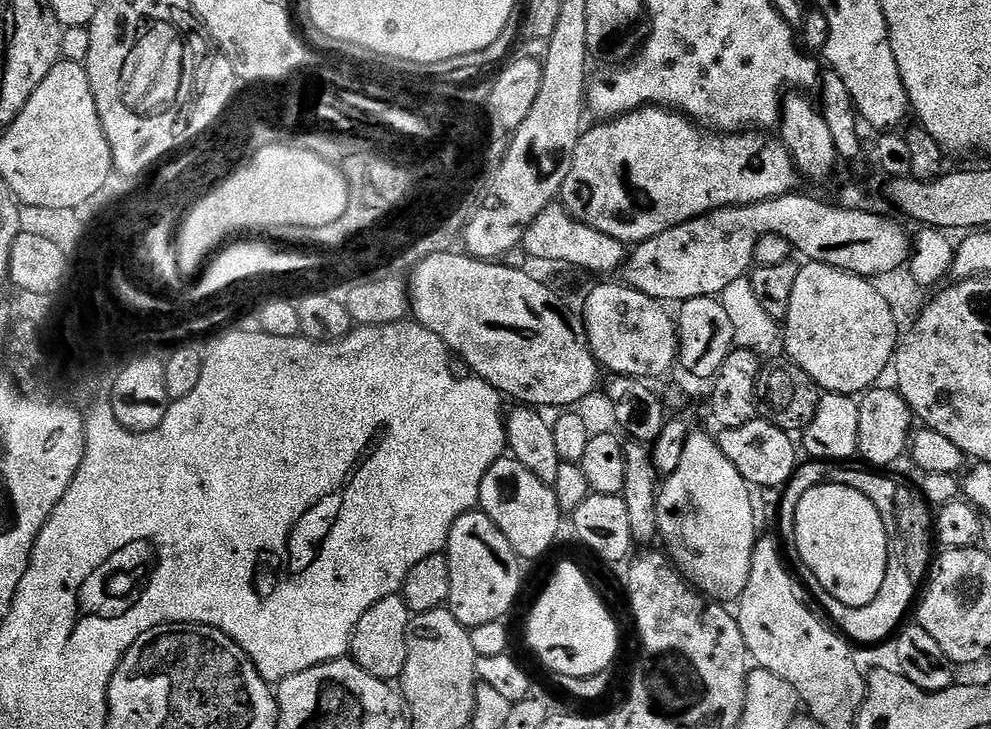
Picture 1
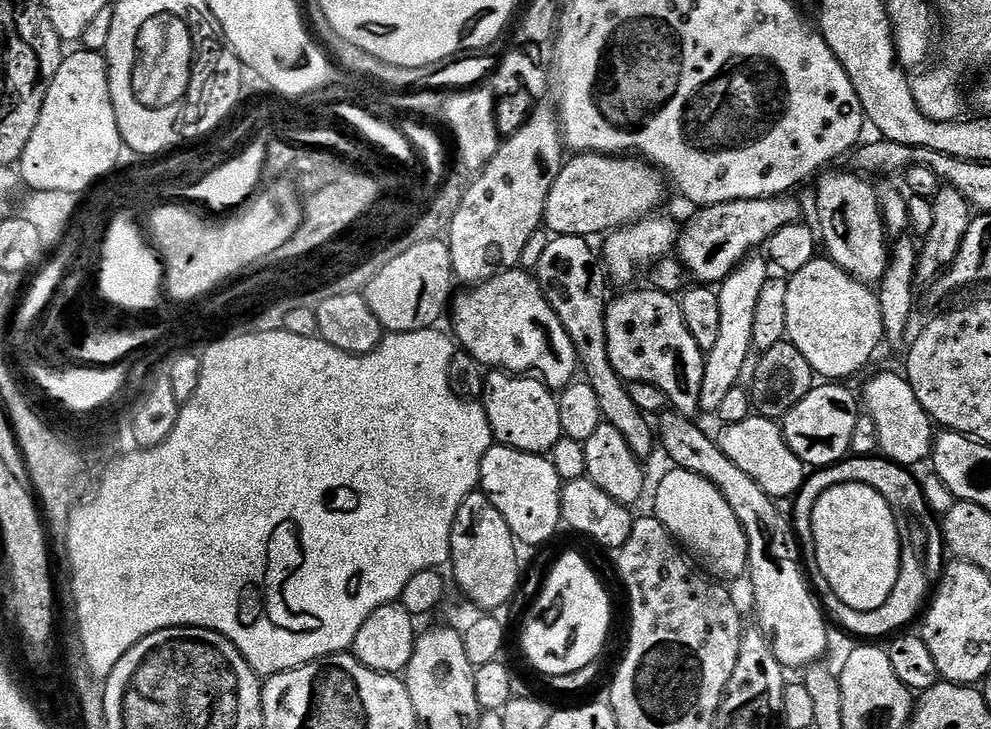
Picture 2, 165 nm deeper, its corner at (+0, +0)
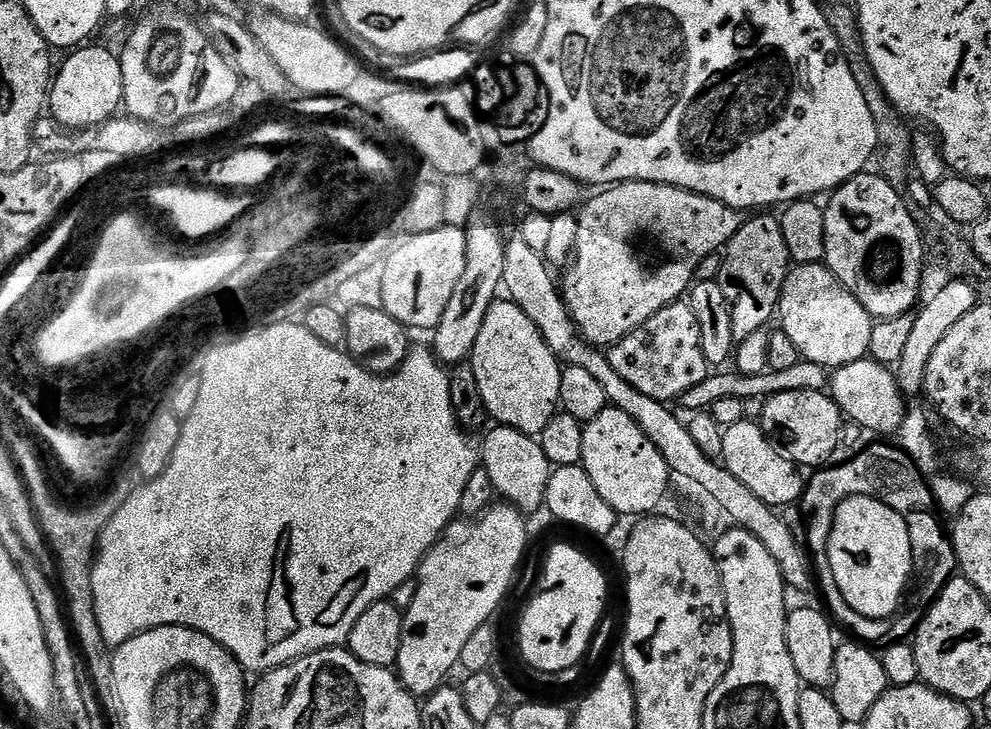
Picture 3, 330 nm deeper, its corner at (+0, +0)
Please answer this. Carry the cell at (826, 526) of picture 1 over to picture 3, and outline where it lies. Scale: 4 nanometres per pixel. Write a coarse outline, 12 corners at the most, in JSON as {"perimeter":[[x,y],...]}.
{"perimeter":[[874,498],[837,504],[828,539],[842,597],[895,617],[913,579],[910,532]]}

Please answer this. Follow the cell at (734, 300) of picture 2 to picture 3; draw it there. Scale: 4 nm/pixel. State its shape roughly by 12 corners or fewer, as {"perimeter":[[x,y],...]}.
{"perimeter":[[772,214],[723,249],[733,341],[777,315],[790,271]]}

